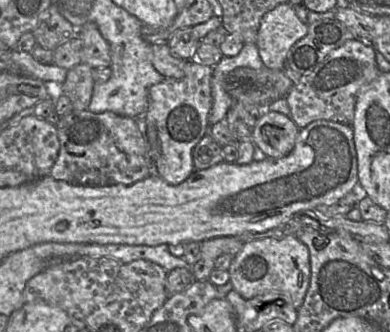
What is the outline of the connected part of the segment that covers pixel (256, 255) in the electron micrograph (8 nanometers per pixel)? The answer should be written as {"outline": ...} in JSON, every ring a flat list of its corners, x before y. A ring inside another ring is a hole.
{"outline":[[295,235,249,241,233,257,228,272,233,289,243,298,252,299,276,292,289,295,298,310,304,302,311,279,309,249]]}

